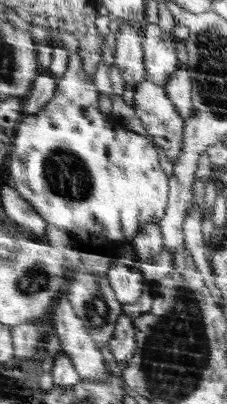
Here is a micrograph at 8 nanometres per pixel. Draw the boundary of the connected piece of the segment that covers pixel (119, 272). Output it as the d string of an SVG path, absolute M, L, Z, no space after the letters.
M113 264L106 275L119 303L135 304L145 289L142 275L135 266Z

